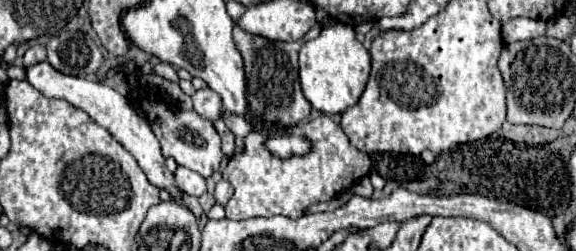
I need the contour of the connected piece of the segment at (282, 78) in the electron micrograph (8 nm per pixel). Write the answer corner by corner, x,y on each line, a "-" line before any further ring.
315,25
305,39
301,41
293,41
293,43
283,43
283,41
269,41
265,37
259,35
251,35
239,27
233,29
233,39
237,49
243,55
245,61
245,75
247,75
247,99
251,105
251,111
263,119
275,121
275,125
295,125
297,121
305,119
311,113
311,105
309,101
303,97
301,93
301,85
299,85
299,69
297,69
297,55
301,45
307,39
317,37
321,31
319,25

